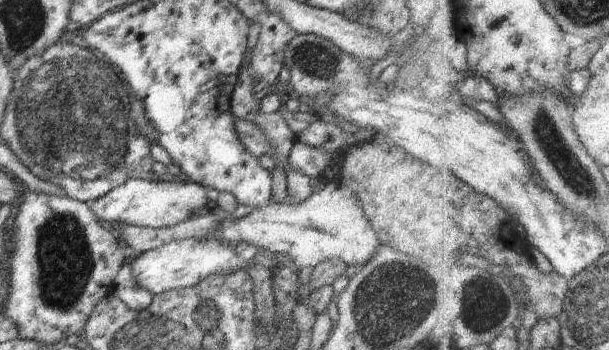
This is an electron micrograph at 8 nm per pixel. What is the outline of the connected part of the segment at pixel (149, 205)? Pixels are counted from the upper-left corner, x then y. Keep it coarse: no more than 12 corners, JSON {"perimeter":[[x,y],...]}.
{"perimeter":[[127,180],[98,220],[159,229],[213,206],[195,182]]}

